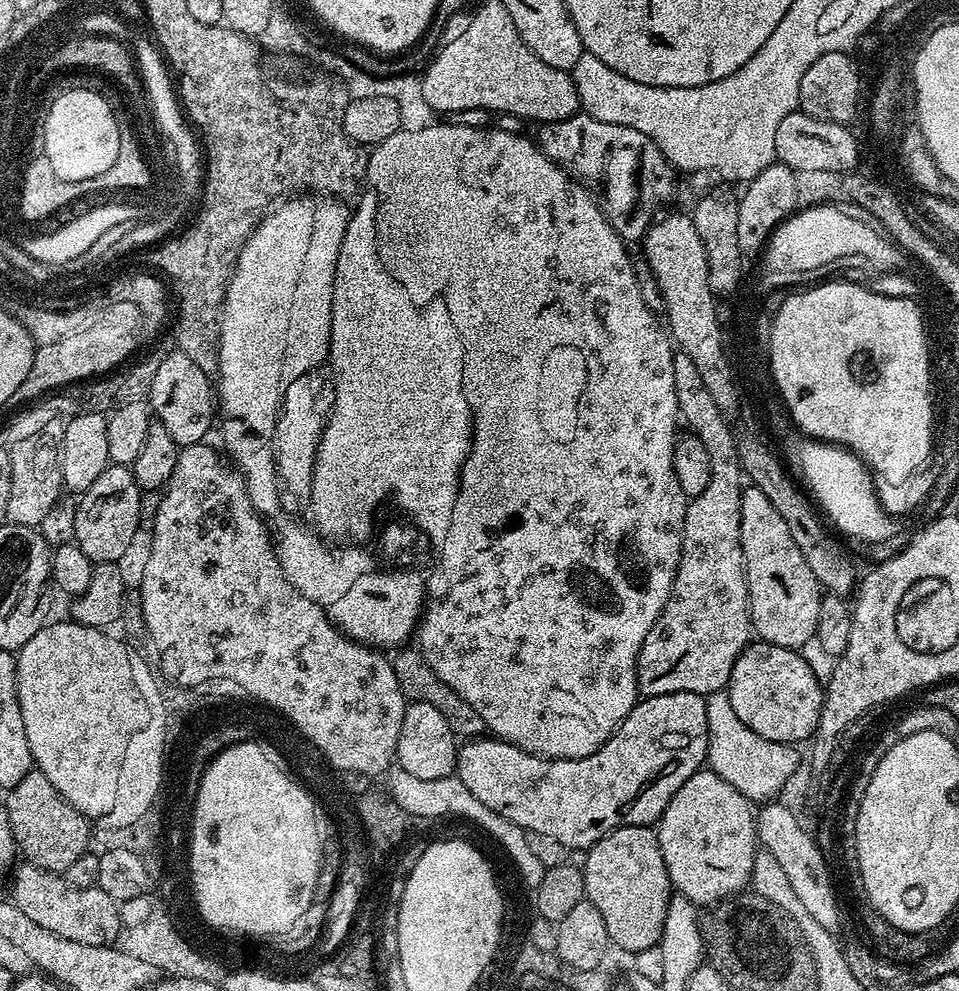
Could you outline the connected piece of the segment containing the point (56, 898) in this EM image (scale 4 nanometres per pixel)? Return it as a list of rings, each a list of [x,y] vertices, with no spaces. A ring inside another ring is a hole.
[[[31,862],[21,863],[15,872],[10,899],[26,918],[54,934],[62,934],[62,938],[70,938],[70,942],[86,942],[86,946],[117,943],[121,935],[120,904],[110,894],[97,887],[69,888],[63,875],[35,868]]]

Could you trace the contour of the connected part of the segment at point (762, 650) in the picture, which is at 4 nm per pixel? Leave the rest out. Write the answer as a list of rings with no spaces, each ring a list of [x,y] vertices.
[[[752,642],[734,662],[734,670],[728,679],[726,691],[730,706],[734,706],[734,714],[738,714],[738,718],[742,718],[742,722],[746,722],[746,726],[750,726],[754,734],[762,734],[762,738],[770,738],[779,744],[796,746],[799,745],[799,740],[807,741],[815,733],[824,705],[825,685],[800,655],[799,651],[777,644]]]

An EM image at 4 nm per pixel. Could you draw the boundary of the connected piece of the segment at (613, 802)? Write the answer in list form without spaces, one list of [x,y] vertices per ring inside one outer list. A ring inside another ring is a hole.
[[[675,692],[674,694],[643,697],[643,699],[632,707],[628,717],[616,727],[615,732],[612,733],[612,737],[605,744],[602,744],[598,751],[586,758],[578,758],[577,760],[546,760],[542,756],[535,756],[518,746],[514,746],[507,740],[499,738],[472,738],[459,745],[456,753],[455,775],[460,777],[462,786],[466,786],[466,790],[470,790],[470,794],[474,794],[474,798],[478,798],[478,802],[482,802],[482,806],[494,810],[502,818],[506,818],[510,823],[515,824],[517,828],[523,828],[529,833],[537,832],[535,834],[537,837],[558,842],[562,846],[566,846],[569,850],[576,850],[576,848],[587,850],[592,845],[598,843],[604,836],[608,836],[611,832],[619,828],[629,828],[630,826],[642,828],[655,825],[659,821],[660,815],[666,810],[670,798],[674,798],[676,791],[692,775],[701,771],[707,755],[708,727],[706,726],[705,697],[699,696],[696,692]]]

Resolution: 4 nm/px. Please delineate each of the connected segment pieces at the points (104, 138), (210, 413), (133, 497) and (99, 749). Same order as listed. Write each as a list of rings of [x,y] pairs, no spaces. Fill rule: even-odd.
[[[70,90],[48,120],[48,156],[53,158],[54,174],[66,182],[94,179],[114,165],[118,154],[118,122],[104,95]]]
[[[180,350],[161,357],[146,400],[155,419],[164,424],[173,442],[180,448],[201,443],[207,437],[213,416],[216,416],[211,377],[190,355]]]
[[[109,463],[102,474],[98,474],[94,486],[90,486],[79,497],[74,518],[74,542],[82,554],[92,560],[93,565],[123,561],[140,528],[140,497],[142,491],[135,482],[131,467],[114,463]]]
[[[48,622],[19,648],[15,657],[18,702],[32,763],[54,782],[54,790],[58,790],[74,810],[87,817],[92,812],[104,812],[104,808],[112,804],[120,751],[124,751],[124,744],[128,744],[129,736],[142,720],[142,694],[135,685],[133,657],[123,639],[116,637],[115,640],[108,635],[112,634],[75,622]]]

